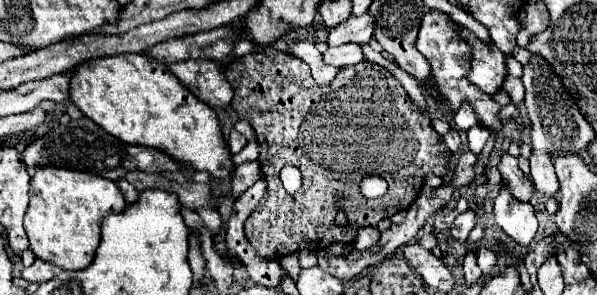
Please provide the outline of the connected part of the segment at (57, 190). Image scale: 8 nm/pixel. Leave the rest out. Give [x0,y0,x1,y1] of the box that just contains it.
[25,167,127,271]

